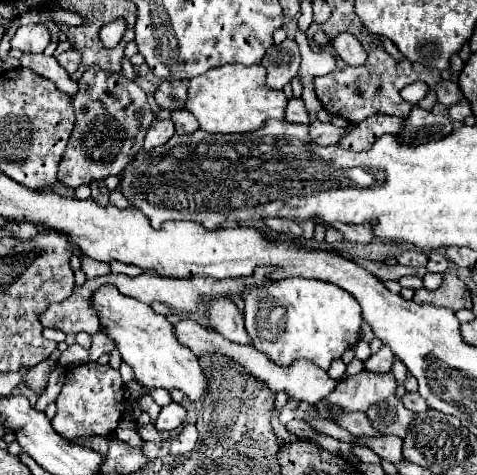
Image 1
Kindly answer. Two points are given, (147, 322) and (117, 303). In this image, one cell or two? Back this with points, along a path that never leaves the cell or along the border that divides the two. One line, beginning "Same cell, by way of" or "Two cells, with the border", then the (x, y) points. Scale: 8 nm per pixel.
Same cell, by way of (132, 316)

